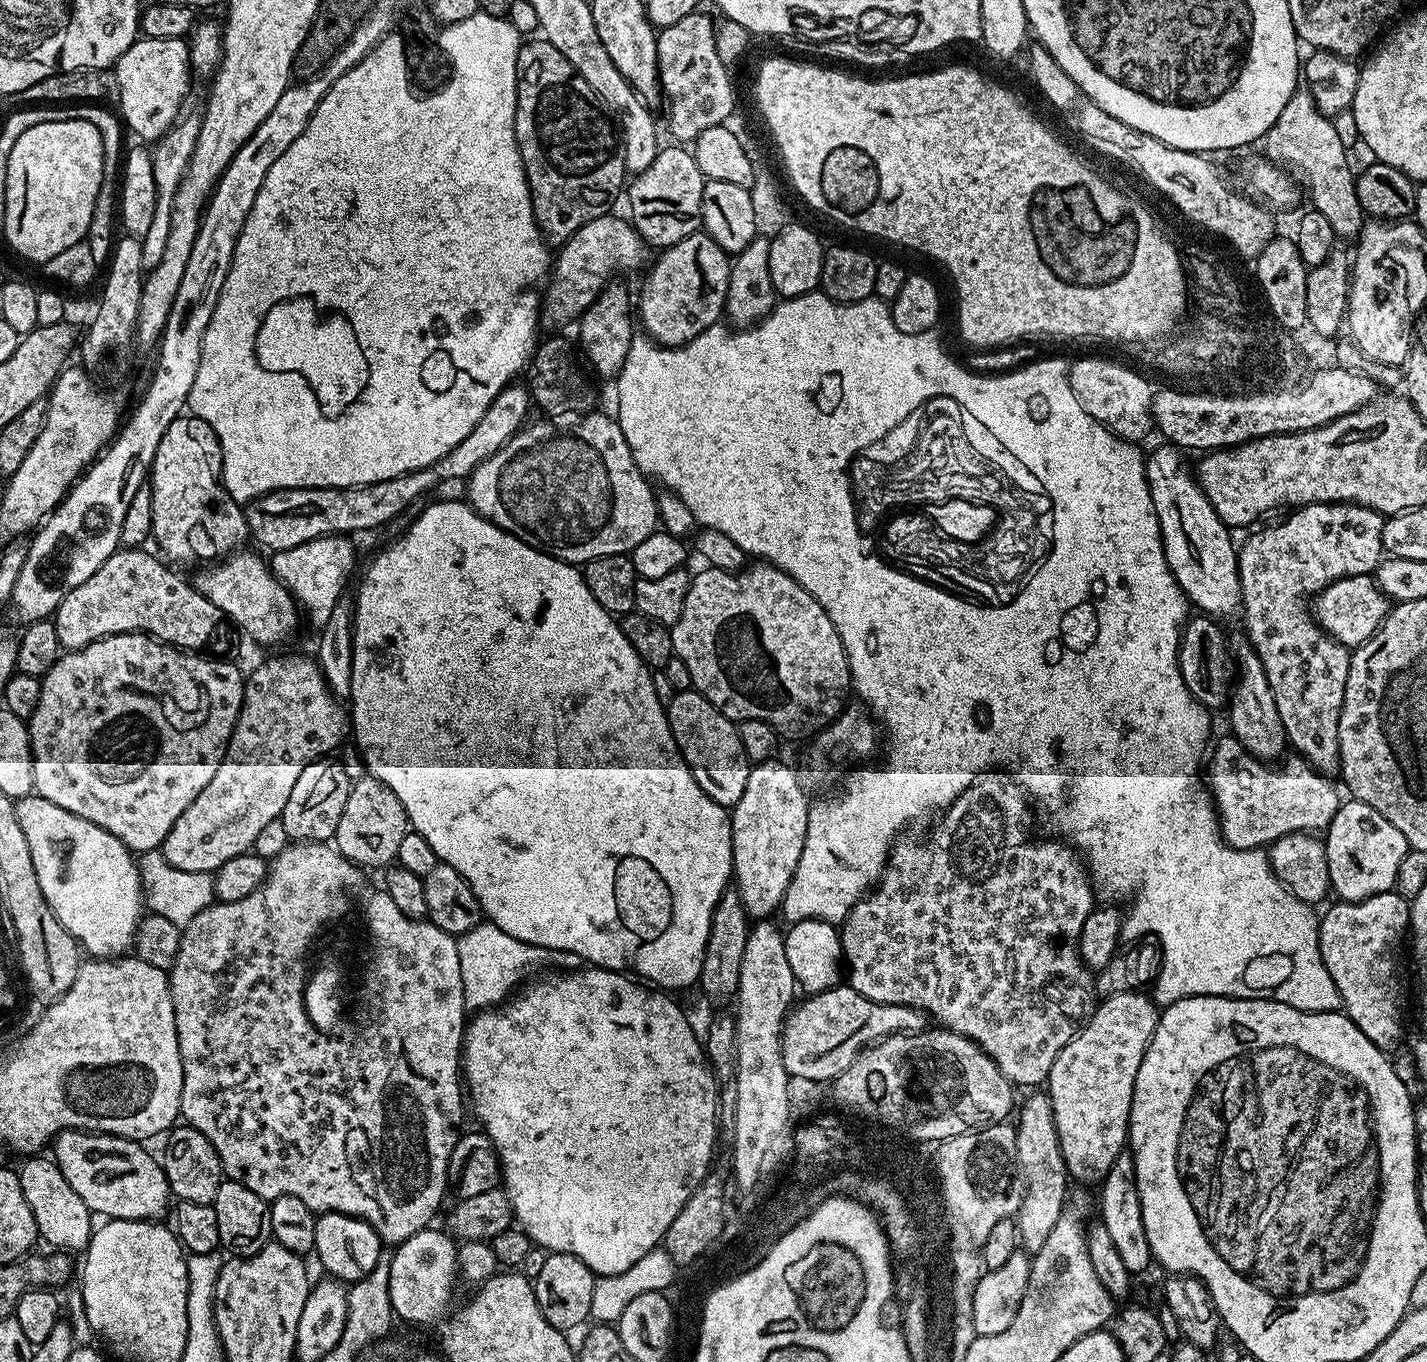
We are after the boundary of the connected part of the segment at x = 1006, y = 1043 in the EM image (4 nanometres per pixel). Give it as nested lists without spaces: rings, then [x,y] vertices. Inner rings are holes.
[[[989,770],[979,780],[975,780],[949,808],[943,809],[939,817],[941,820],[933,826],[932,833],[925,840],[897,839],[888,853],[888,862],[878,883],[863,900],[853,906],[852,913],[842,921],[840,938],[843,959],[849,965],[852,963],[850,987],[858,990],[858,994],[874,1002],[916,1008],[931,1017],[935,1023],[937,1020],[941,1029],[957,1032],[973,1040],[1013,1085],[1040,1086],[1047,1081],[1050,1066],[1054,1066],[1054,1058],[1058,1058],[1061,1050],[1088,1023],[1098,1003],[1093,988],[1093,973],[1080,957],[1082,922],[1086,922],[1094,907],[1094,889],[1083,859],[1067,843],[1056,838],[1032,840],[1028,833],[1028,823],[1032,820],[1028,813],[1029,797],[1011,775],[1002,775],[1001,771]]]

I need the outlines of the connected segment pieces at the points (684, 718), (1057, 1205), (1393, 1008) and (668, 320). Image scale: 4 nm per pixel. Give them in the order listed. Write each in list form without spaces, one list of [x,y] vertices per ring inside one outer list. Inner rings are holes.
[[[695,690],[677,692],[674,702],[666,706],[666,711],[674,742],[678,742],[678,750],[690,766],[698,786],[702,786],[714,802],[725,806],[736,805],[746,790],[750,769],[748,756],[742,750],[739,727]]]
[[[1047,1091],[1033,1092],[1036,1093],[1026,1097],[1021,1108],[1019,1105],[1014,1120],[1018,1166],[1024,1175],[1022,1206],[1016,1211],[1014,1219],[1020,1231],[1020,1248],[1029,1254],[1035,1254],[1046,1243],[1046,1237],[1054,1231],[1070,1195],[1068,1167],[1062,1158],[1062,1150],[1058,1146],[1058,1130],[1054,1126],[1054,1106],[1050,1106]]]
[[[1393,890],[1376,894],[1365,900],[1353,900],[1351,902],[1336,902],[1336,905],[1320,916],[1320,953],[1322,954],[1322,962],[1326,966],[1326,970],[1330,970],[1330,978],[1334,978],[1334,986],[1340,995],[1340,1003],[1343,1011],[1358,1026],[1358,1030],[1362,1030],[1362,1034],[1366,1034],[1366,1038],[1370,1038],[1370,1042],[1374,1042],[1380,1048],[1391,1050],[1400,1040],[1400,1023],[1404,1020],[1404,992],[1400,989],[1400,947],[1405,947],[1406,937],[1409,935],[1408,919],[1410,918],[1410,900],[1406,895],[1399,896],[1399,891]]]
[[[703,230],[682,238],[682,242],[663,249],[657,256],[660,257],[656,265],[649,270],[640,288],[638,320],[644,323],[643,331],[657,344],[680,348],[725,315],[732,269],[730,256]]]

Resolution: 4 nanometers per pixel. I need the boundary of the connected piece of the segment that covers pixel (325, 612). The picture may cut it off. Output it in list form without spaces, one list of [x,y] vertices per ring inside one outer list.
[[[347,535],[323,536],[302,546],[290,546],[290,550],[271,553],[270,567],[289,594],[295,598],[297,605],[308,615],[308,620],[316,630],[324,628],[334,614],[334,606],[341,603],[344,587],[356,568],[356,552]]]

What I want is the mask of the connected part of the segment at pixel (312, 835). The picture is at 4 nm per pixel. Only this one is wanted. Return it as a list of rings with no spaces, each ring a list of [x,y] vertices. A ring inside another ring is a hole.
[[[336,758],[313,760],[306,766],[306,770],[302,770],[298,782],[294,782],[294,790],[290,790],[290,798],[286,798],[286,806],[280,815],[280,821],[286,828],[289,841],[318,844],[331,841],[335,837],[338,830],[338,818],[342,818],[342,810],[346,806],[346,798],[350,798],[354,780],[353,777],[348,777],[347,770],[338,761],[332,759]]]

